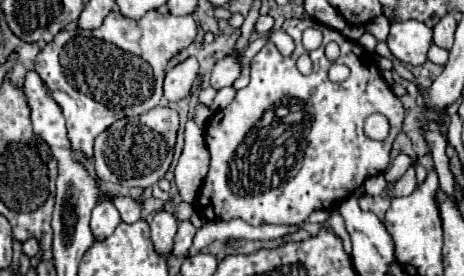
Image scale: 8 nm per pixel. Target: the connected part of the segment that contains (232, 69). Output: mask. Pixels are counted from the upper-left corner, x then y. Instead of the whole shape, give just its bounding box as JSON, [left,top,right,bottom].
[211,54,241,88]

